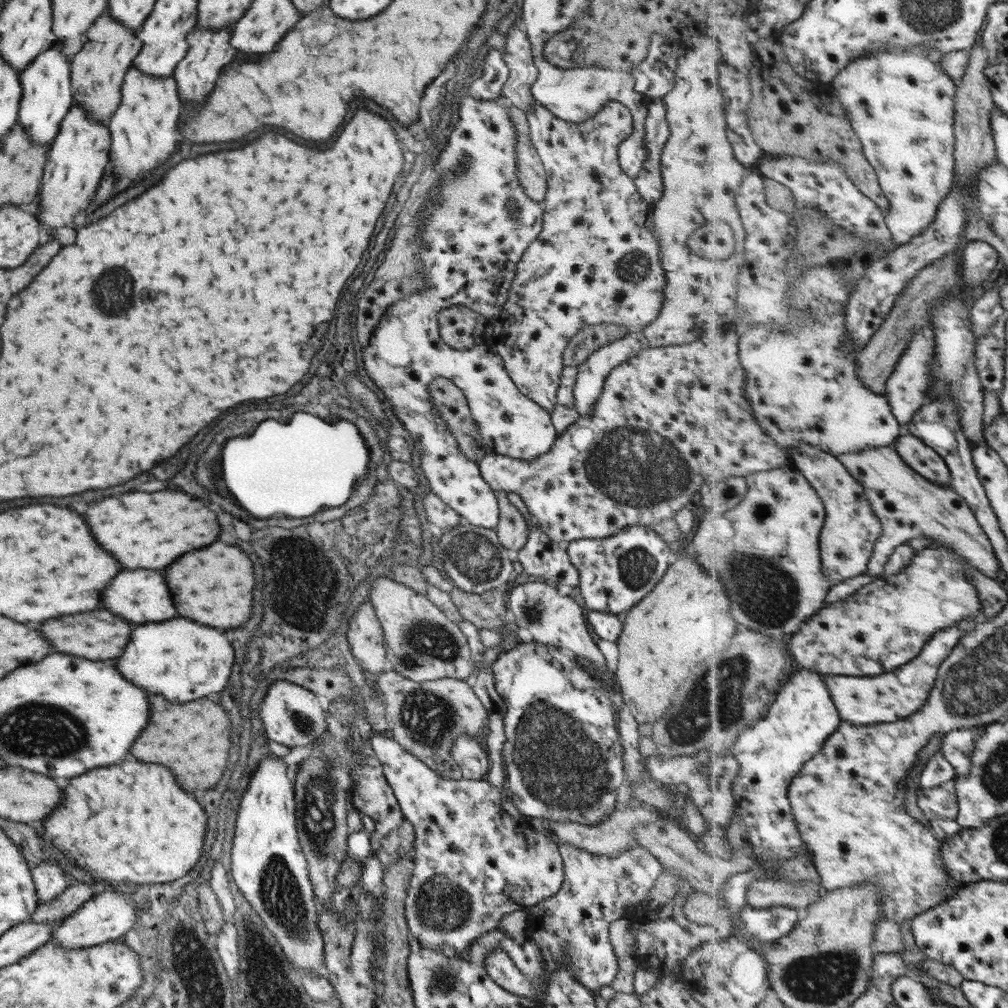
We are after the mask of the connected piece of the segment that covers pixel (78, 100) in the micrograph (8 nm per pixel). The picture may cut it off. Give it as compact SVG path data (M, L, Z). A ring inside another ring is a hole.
M107 12L88 28L87 39L82 51L70 60L74 105L84 108L86 116L90 116L94 122L105 124L121 102L121 90L126 74L133 66L136 55L141 52L143 43L137 38L136 33L114 21Z

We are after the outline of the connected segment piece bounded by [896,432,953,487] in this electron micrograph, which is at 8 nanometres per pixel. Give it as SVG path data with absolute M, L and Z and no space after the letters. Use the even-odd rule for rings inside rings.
M904 433L897 440L898 451L922 476L934 483L953 487L953 474L946 459L916 434Z

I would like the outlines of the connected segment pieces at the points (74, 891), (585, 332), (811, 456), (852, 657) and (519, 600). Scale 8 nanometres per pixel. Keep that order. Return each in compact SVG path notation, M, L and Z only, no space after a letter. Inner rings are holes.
M78 881L70 885L60 896L40 902L28 921L60 921L76 912L92 896L94 896L94 883Z
M614 323L586 325L576 333L563 352L564 366L578 367L590 354L628 334L626 327Z
M802 441L791 454L792 463L798 464L796 467L805 473L827 507L829 516L822 535L821 549L824 569L832 583L838 585L868 573L870 560L873 559L874 549L878 539L882 538L885 526L870 505L865 484L850 472L850 468L839 457L826 452L824 448Z
M932 540L931 546L918 553L919 556L914 560L914 563L910 564L910 567L907 567L900 575L877 577L874 582L871 582L860 589L860 591L854 593L850 599L830 603L830 605L827 605L816 615L811 617L798 633L789 637L791 654L795 657L799 666L802 667L802 669L808 668L808 670L814 670L814 672L820 672L824 675L857 677L885 675L886 673L898 670L900 667L904 667L905 664L918 658L918 656L922 654L922 651L925 650L926 643L930 642L938 632L945 631L946 628L956 628L960 626L960 623L968 619L972 619L976 622L984 621L984 602L982 602L982 598L980 598L978 588L976 588L976 586L968 580L968 576L966 576L966 563L970 564L970 562L961 555L958 555L956 548L950 548L948 544L942 544L942 542L938 542L938 540Z
M532 582L518 585L511 589L508 598L511 623L514 627L526 628L539 644L554 646L566 652L572 658L588 660L594 663L594 670L600 674L608 672L606 660L594 643L592 634L586 626L584 608L575 602L570 595L561 596L558 589L548 585L548 582Z

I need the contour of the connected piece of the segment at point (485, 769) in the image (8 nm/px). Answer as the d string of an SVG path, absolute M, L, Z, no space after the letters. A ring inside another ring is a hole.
M468 734L456 738L452 754L464 779L482 780L487 777L491 764L483 746L476 738Z

